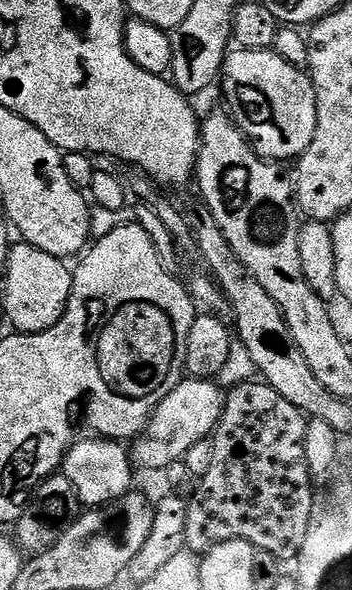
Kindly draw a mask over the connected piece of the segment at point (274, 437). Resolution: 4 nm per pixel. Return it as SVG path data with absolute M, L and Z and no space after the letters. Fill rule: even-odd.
M258 379L253 380L246 381L243 385L236 386L231 393L227 392L225 394L226 406L222 408L218 425L212 434L214 443L212 467L208 471L208 475L204 475L197 482L193 496L188 501L184 545L194 555L205 555L212 546L219 545L225 541L246 541L249 545L253 545L255 550L270 552L280 562L287 563L288 561L290 563L295 560L301 551L302 545L304 545L305 536L308 535L310 520L316 510L316 503L314 503L314 486L316 485L312 480L309 465L305 460L305 435L308 418L305 413L300 412L296 407L292 407L292 403L288 403L288 399L284 399L284 395L280 395L270 385Z

